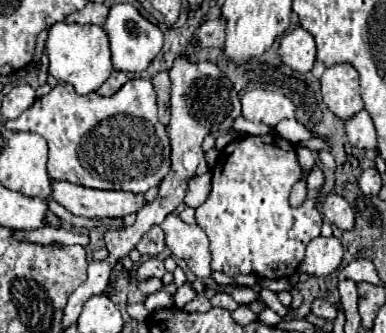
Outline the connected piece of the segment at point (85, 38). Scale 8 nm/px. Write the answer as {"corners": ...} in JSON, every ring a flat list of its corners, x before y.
{"corners":[[56,22,48,28,46,52,48,52,48,72,56,80,72,84,78,94,88,94,98,90,112,74,108,36,100,26]]}

